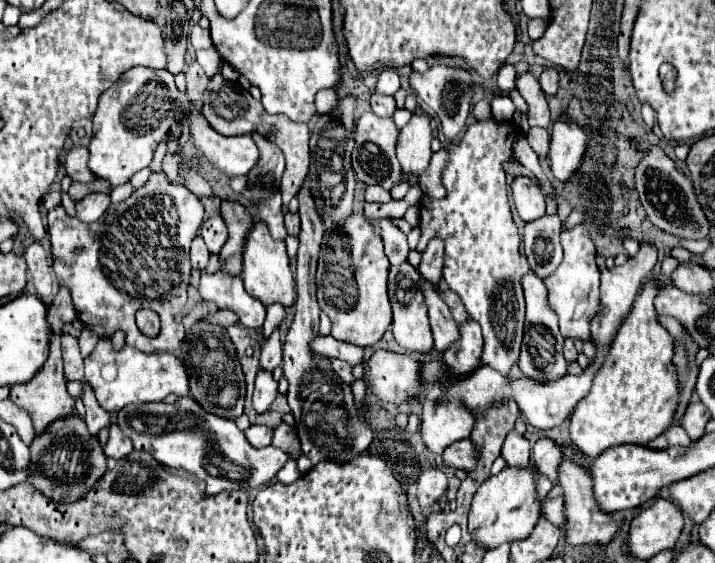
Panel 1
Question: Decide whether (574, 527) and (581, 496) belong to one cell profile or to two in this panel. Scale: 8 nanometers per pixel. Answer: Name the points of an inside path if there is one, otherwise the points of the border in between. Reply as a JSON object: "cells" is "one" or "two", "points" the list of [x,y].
{"cells":"one","points":[[577,511]]}

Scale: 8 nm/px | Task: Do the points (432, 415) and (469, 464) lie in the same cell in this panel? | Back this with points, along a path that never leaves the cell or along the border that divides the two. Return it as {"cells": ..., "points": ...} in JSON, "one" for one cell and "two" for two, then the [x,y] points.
{"cells":"two","points":[[439,459],[440,455],[442,455],[447,446],[450,446],[455,442],[459,442],[459,440],[464,440],[465,438],[470,437]]}

